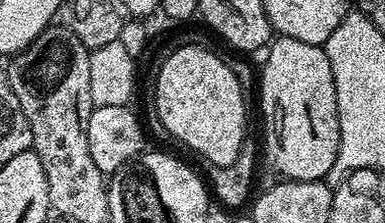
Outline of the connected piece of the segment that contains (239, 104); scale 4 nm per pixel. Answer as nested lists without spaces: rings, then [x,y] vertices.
[[[185,45],[175,50],[159,70],[154,96],[151,99],[158,117],[169,131],[172,139],[186,144],[201,160],[215,162],[215,166],[231,166],[239,158],[241,147],[247,142],[245,136],[245,92],[241,80],[212,52],[208,46]]]

